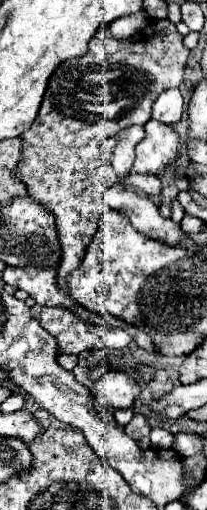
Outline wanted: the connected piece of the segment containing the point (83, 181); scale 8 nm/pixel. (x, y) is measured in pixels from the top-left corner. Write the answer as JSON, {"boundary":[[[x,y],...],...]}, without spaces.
{"boundary":[[[152,19],[150,25],[146,25],[138,33],[138,39],[136,37],[114,39],[110,35],[110,27],[106,25],[92,37],[84,57],[68,59],[50,77],[50,87],[46,89],[46,97],[44,97],[44,109],[40,109],[32,127],[22,133],[24,147],[22,147],[22,159],[18,161],[18,167],[16,167],[16,177],[24,181],[28,187],[28,193],[42,207],[50,209],[56,217],[58,239],[64,251],[62,263],[58,267],[58,287],[62,291],[68,293],[66,277],[70,271],[74,271],[80,265],[88,243],[98,231],[100,215],[108,211],[108,205],[104,203],[102,195],[110,185],[108,181],[112,179],[112,169],[108,163],[100,159],[102,141],[124,127],[148,123],[152,115],[150,107],[156,101],[156,97],[162,91],[170,87],[178,87],[182,83],[188,55],[190,55],[190,49],[184,47],[182,35],[178,33],[176,25],[170,23],[168,19]]]}

